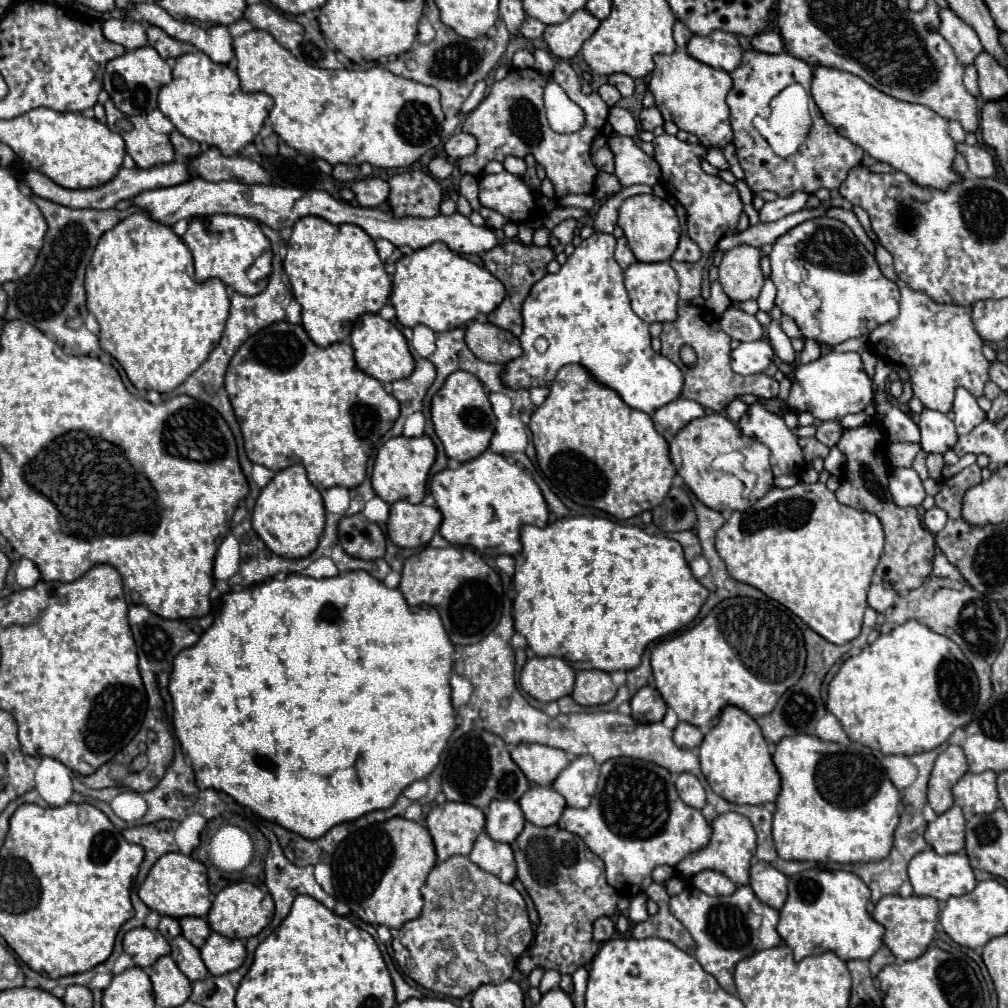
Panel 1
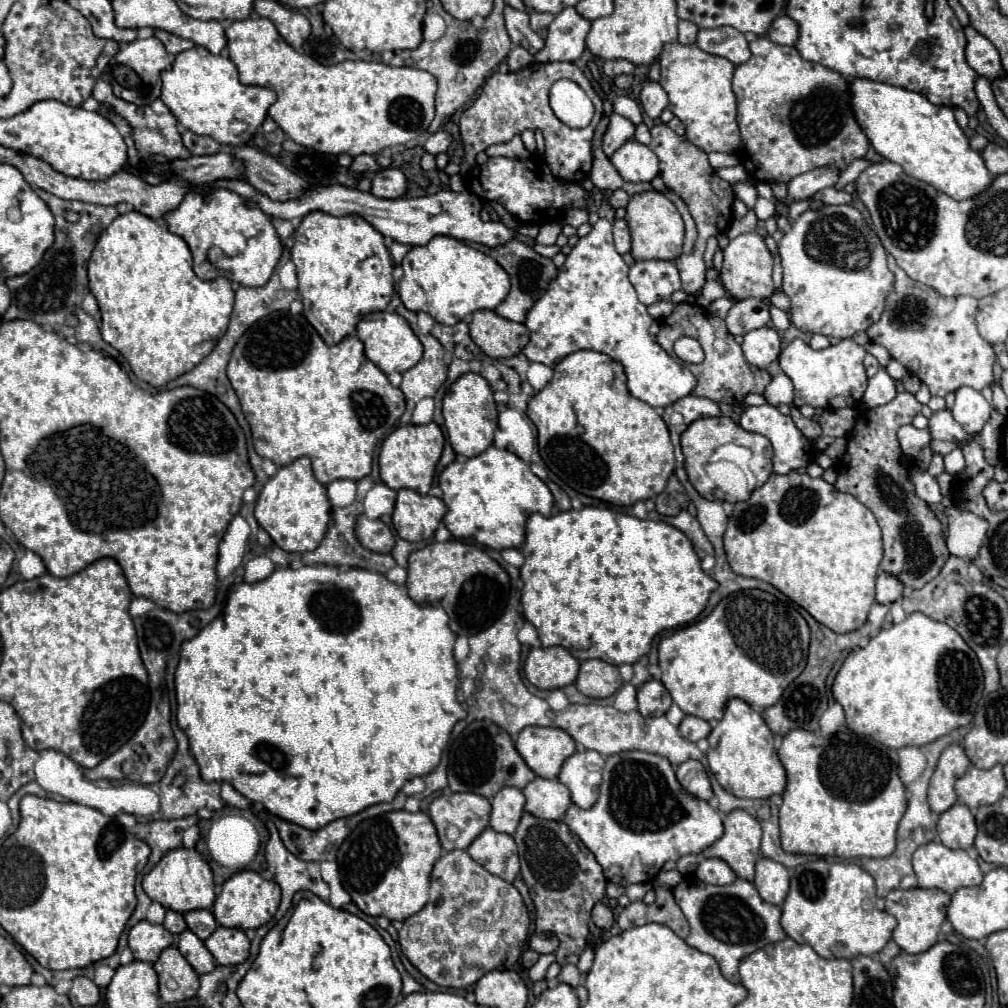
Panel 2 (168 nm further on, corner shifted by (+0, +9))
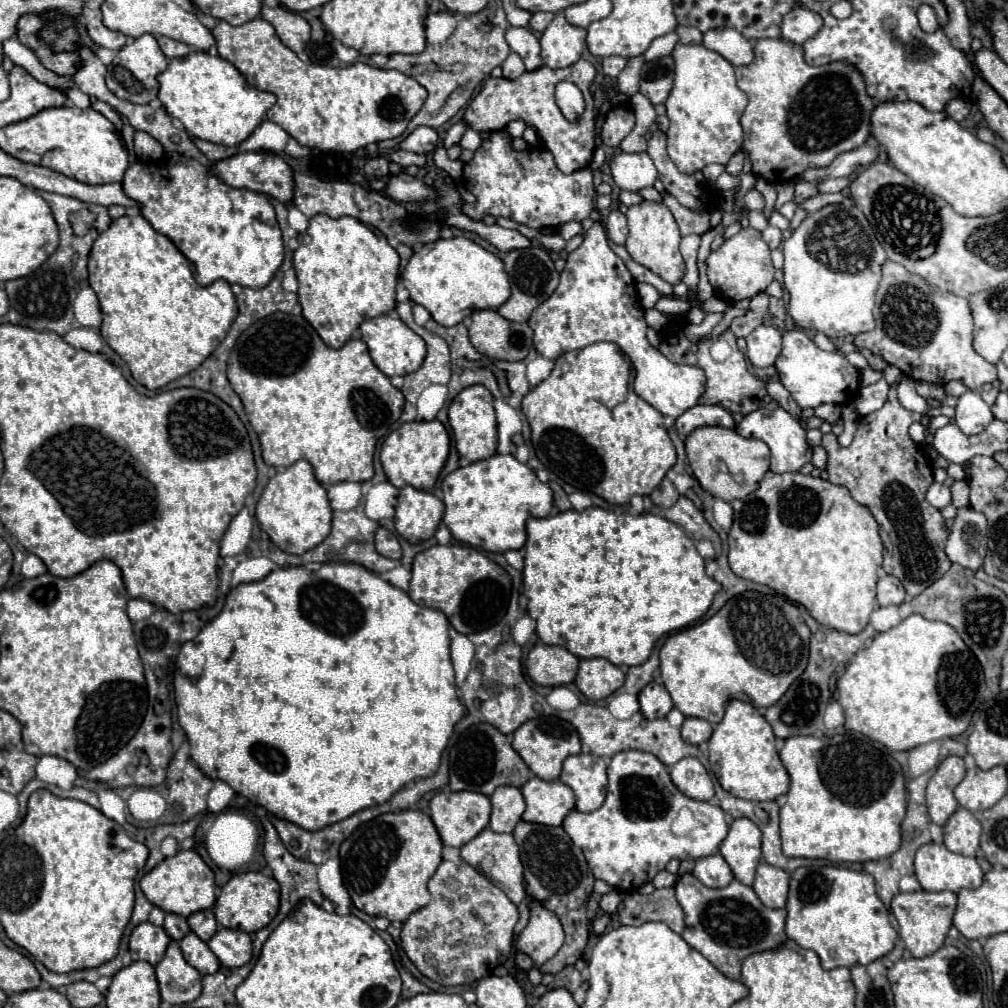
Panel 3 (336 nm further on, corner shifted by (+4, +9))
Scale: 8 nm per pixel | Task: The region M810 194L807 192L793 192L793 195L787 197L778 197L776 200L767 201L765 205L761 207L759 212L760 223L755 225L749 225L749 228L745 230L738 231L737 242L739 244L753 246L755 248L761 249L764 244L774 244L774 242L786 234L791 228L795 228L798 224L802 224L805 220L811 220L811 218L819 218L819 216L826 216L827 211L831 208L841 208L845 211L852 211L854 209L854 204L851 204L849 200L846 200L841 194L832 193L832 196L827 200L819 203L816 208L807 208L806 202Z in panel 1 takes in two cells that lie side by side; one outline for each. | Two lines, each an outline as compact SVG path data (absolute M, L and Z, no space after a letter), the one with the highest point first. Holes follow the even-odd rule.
M797 191L793 192L793 195L765 202L765 205L758 211L759 221L764 223L776 222L780 218L793 214L793 212L803 210L809 195L807 192Z
M832 193L832 196L827 200L819 203L816 208L803 208L798 212L793 212L783 218L780 218L776 222L760 222L755 225L749 225L749 228L738 231L737 242L739 244L753 246L761 249L764 244L774 244L774 242L786 234L791 228L795 228L798 224L802 224L805 220L811 220L811 218L819 218L819 216L826 216L827 211L831 208L841 208L845 211L852 211L854 204L851 204L849 200L846 200L841 194Z

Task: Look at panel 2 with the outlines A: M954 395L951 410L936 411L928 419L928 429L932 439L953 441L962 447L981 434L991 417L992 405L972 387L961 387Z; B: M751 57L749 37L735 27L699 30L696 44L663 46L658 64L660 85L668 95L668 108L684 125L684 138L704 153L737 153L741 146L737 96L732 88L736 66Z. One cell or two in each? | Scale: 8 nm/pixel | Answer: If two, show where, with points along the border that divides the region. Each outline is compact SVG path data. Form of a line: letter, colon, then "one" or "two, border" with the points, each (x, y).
A: two, border (950, 410), (954, 419), (973, 438)
B: two, border (695, 44), (707, 52), (723, 56), (736, 65)

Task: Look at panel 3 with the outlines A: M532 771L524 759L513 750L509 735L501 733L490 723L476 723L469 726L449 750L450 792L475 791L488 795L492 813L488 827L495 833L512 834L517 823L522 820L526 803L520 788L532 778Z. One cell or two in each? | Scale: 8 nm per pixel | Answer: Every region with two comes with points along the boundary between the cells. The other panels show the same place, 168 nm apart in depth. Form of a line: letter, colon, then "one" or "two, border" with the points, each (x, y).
A: two, border (519, 788), (512, 785), (502, 785), (489, 796)

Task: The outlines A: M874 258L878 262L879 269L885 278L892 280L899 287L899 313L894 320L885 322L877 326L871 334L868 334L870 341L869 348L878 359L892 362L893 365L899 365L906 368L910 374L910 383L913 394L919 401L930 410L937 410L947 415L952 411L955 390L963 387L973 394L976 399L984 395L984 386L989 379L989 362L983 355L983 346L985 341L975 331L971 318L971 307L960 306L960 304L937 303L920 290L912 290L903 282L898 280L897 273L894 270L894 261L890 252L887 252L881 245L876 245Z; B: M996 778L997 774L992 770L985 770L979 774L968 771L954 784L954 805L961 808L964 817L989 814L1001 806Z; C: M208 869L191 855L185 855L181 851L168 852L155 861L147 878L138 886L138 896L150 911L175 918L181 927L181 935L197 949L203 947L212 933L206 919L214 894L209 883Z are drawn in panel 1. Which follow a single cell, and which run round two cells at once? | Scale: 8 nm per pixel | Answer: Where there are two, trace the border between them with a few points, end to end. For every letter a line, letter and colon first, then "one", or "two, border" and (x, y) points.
A: one
B: one
C: two, border (205, 917), (187, 915), (177, 920)

